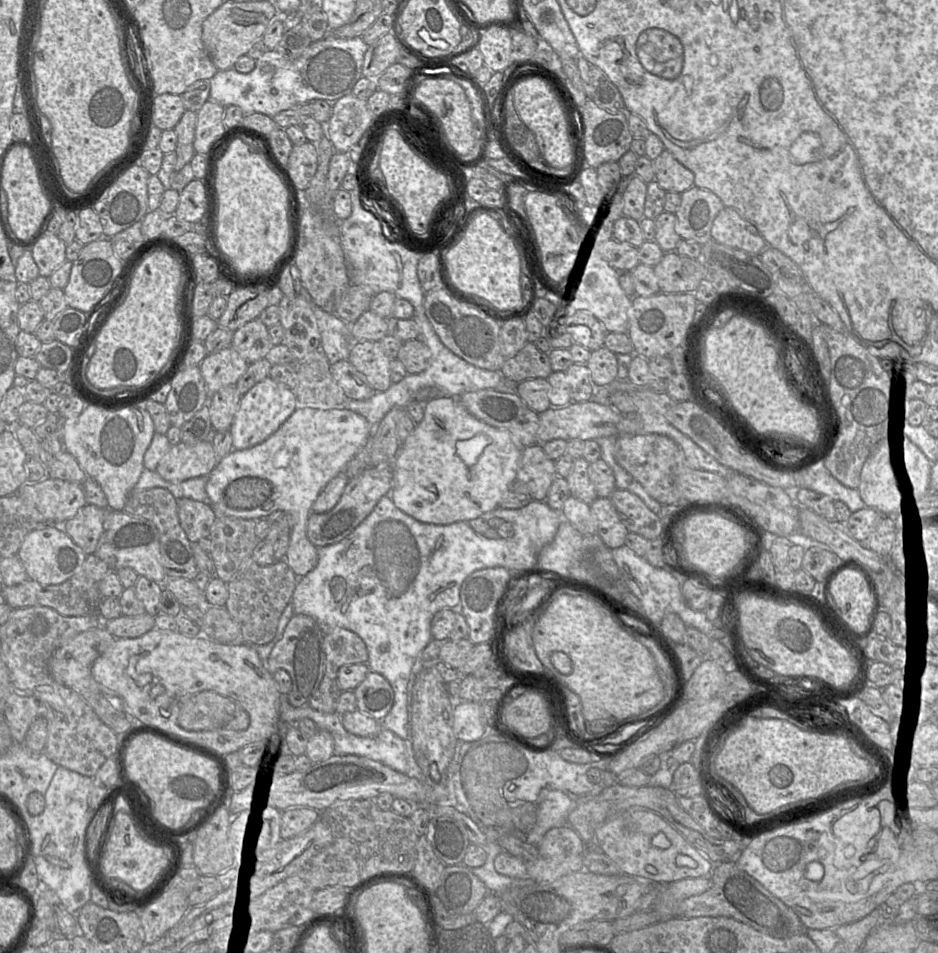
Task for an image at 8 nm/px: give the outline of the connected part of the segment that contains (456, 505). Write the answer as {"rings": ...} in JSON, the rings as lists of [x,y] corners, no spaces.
{"rings":[[[435,396],[425,401],[423,405],[424,417],[422,421],[416,424],[411,434],[401,443],[400,449],[393,463],[393,479],[390,497],[395,506],[420,522],[436,525],[448,525],[459,521],[468,522],[481,517],[486,512],[493,511],[500,507],[500,504],[509,488],[516,480],[518,480],[518,468],[522,449],[524,447],[520,447],[507,431],[490,426],[474,417],[459,402],[458,397]]]}

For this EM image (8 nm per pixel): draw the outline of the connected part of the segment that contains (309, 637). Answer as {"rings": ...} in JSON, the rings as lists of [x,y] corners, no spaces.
{"rings":[[[294,614],[287,623],[281,639],[274,645],[266,662],[266,669],[275,673],[278,669],[285,670],[291,677],[292,688],[287,699],[293,707],[299,708],[308,705],[312,695],[317,691],[325,672],[324,633],[318,623],[310,616]]]}

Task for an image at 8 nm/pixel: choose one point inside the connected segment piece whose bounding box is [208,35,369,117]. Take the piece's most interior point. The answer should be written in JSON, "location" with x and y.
{"location":[328,69]}

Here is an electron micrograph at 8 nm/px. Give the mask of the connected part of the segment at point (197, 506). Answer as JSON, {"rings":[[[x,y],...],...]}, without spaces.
{"rings":[[[189,498],[177,499],[177,514],[191,543],[197,543],[201,538],[209,536],[216,519],[216,512],[211,504]]]}

